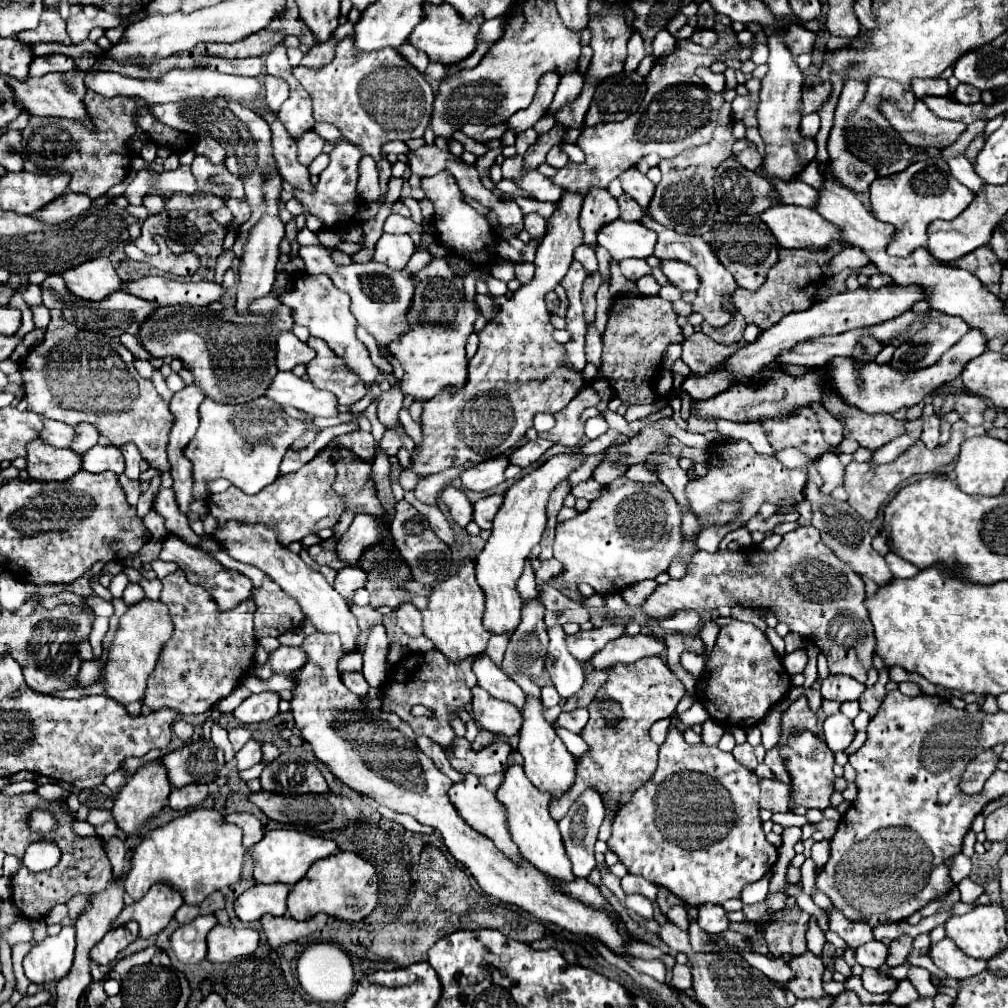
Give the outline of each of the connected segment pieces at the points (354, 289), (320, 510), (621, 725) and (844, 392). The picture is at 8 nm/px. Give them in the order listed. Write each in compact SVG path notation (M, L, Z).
M302 246L298 256L306 262L308 274L328 274L334 284L348 292L352 298L352 314L360 326L374 336L380 348L388 352L388 344L398 342L402 334L410 330L408 324L408 310L412 304L412 294L416 290L416 274L410 270L392 270L380 262L366 262L366 264L350 264L350 266L336 266L330 258L330 252L324 246Z
M324 448L294 476L280 476L272 486L266 486L260 494L248 496L236 486L230 486L222 494L210 494L206 500L208 512L218 522L228 522L228 520L262 522L276 532L276 538L282 546L288 546L294 540L302 540L304 536L316 534L322 528L332 528L344 512L344 500L332 490L336 470L334 462L330 460L330 452L332 452L330 448Z
M640 658L634 664L612 666L608 680L600 686L588 706L590 720L582 738L590 744L590 752L580 758L574 786L562 798L552 800L552 818L562 820L572 802L586 788L596 788L608 810L624 806L656 770L658 744L654 744L648 734L650 726L662 718L670 718L684 694L686 690L682 682L672 674L662 658Z
M972 328L968 330L968 334L964 334L964 338L960 338L960 342L956 342L956 346L952 346L950 350L946 350L940 358L940 362L936 362L930 368L924 370L916 370L910 374L904 374L902 370L892 370L892 366L888 364L876 364L876 362L868 362L864 366L860 366L860 378L862 382L858 382L856 378L856 362L852 362L850 358L834 358L830 362L830 378L832 378L832 388L852 406L868 412L868 414L878 414L878 412L896 412L900 408L908 408L914 406L918 402L922 402L926 396L934 394L936 388L940 388L946 382L952 382L956 376L962 374L964 366L968 360L980 356L982 352L986 352L986 338L984 334L980 334L980 330Z

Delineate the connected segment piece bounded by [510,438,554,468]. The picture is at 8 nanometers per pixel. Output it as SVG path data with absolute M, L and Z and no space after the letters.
M536 438L532 442L528 442L526 446L518 448L514 454L510 454L510 462L520 466L520 468L528 468L532 464L536 464L540 460L540 456L552 446L554 442L544 440L544 438Z

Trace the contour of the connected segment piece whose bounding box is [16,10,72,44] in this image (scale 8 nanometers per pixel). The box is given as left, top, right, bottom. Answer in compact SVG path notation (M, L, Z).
M44 10L42 18L40 18L40 26L36 30L20 32L16 38L26 44L48 44L48 42L72 44L70 36L66 32L66 22L60 18L60 14L56 10Z

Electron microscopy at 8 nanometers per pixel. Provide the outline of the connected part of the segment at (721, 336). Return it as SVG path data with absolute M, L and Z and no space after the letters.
M734 314L734 320L730 322L730 324L726 324L724 328L712 328L712 326L708 326L708 324L702 324L702 330L706 332L706 334L710 334L716 342L720 342L720 344L734 344L734 342L738 342L740 338L742 338L742 332L744 332L744 328L746 328L746 322L744 322L744 316L742 314Z

